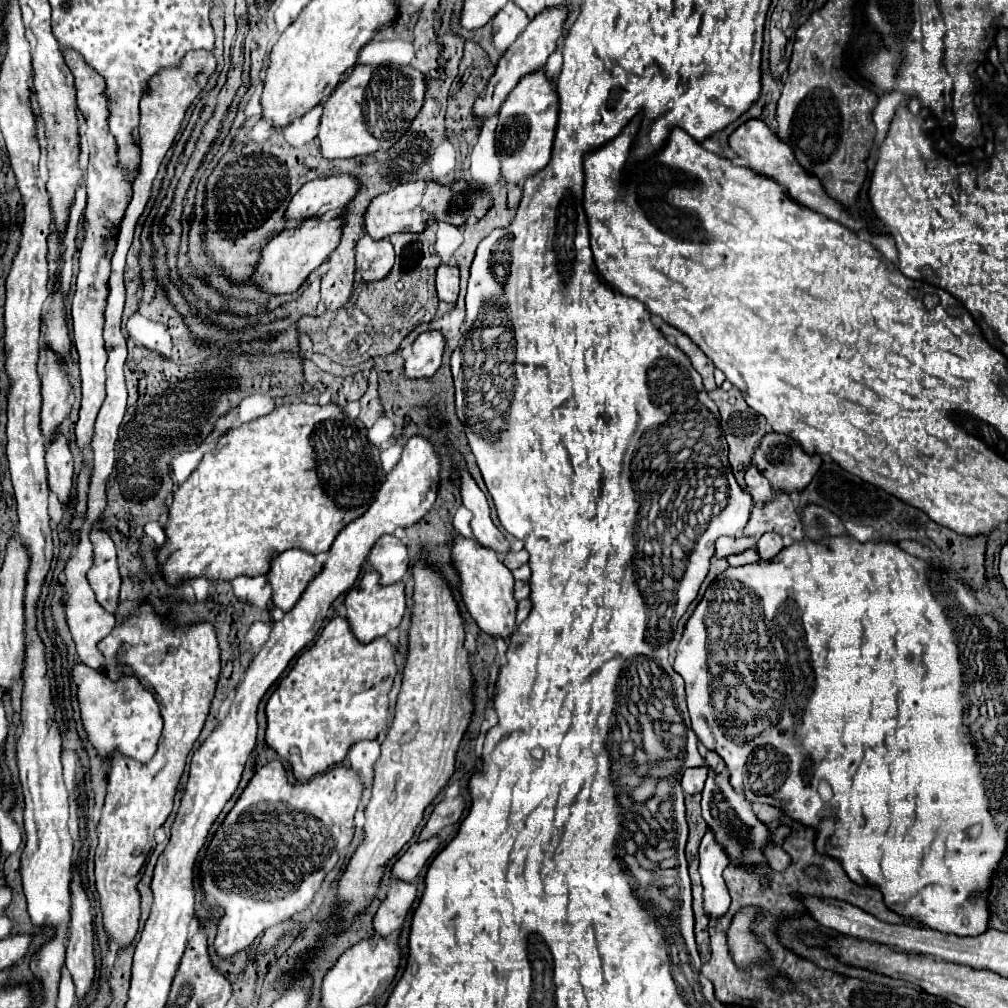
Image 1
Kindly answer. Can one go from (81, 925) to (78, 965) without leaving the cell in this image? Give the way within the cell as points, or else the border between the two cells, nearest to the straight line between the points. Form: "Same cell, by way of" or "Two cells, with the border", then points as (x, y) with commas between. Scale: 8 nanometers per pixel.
Same cell, by way of (81, 945)

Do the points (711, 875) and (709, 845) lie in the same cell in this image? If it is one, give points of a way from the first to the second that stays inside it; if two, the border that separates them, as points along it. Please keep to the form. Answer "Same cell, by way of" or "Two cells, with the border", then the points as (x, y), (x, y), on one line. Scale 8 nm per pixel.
Same cell, by way of (710, 860)

